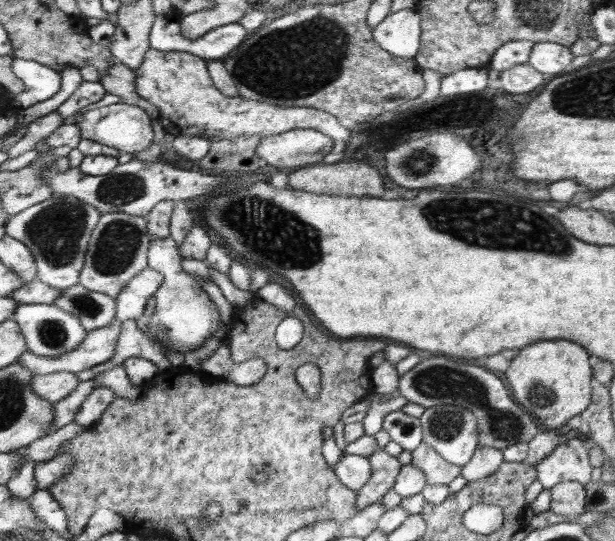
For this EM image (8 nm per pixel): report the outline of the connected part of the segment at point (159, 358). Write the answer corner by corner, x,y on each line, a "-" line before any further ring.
136,319
126,320
122,323
121,331
116,343
116,351
112,359
105,363
98,364
84,370
77,374
79,381
86,381
93,379
94,376
102,371
106,371
126,360
126,358
142,357
159,366
160,372
170,373
173,372
169,357
167,357
162,350
154,346
153,342
138,328

